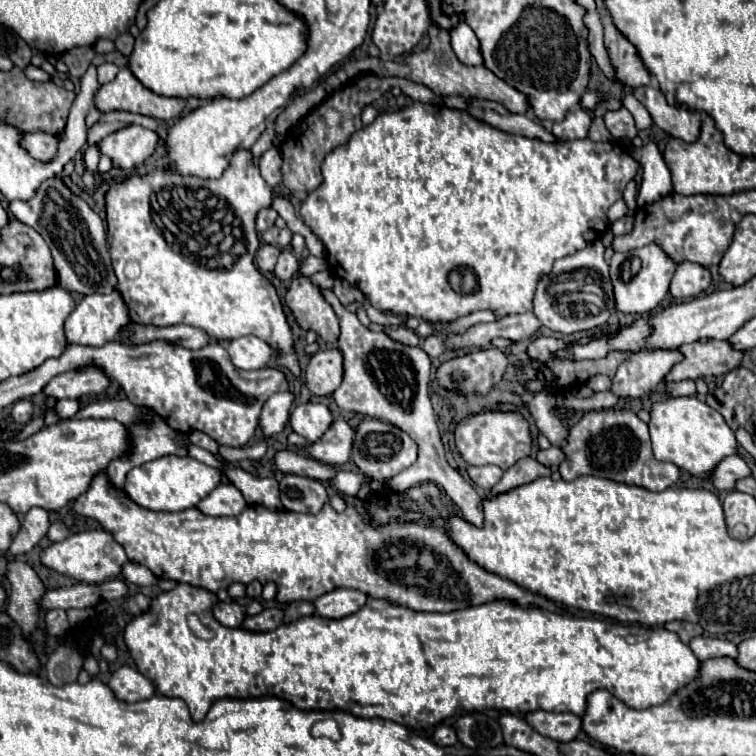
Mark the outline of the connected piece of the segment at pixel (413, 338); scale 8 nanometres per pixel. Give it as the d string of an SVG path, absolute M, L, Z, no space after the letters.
M408 327L392 329L392 331L388 331L388 335L390 335L392 339L396 339L396 341L404 343L404 345L418 345L418 343L420 343L418 335L416 335L412 329L408 329Z

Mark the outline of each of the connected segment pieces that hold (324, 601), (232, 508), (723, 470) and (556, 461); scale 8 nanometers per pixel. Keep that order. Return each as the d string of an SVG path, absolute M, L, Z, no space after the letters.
M334 589L330 593L320 595L314 601L316 615L328 619L342 619L346 615L352 615L364 603L366 603L366 595L362 591L352 591L352 589Z
M220 483L206 499L202 499L196 507L212 517L220 517L220 515L240 515L242 509L248 503L244 501L240 489L236 489L236 485L232 483Z
M730 455L726 457L712 473L712 483L716 489L724 489L724 491L732 491L736 487L738 479L750 477L750 467L746 465L746 461L740 455Z
M550 447L550 449L546 449L546 451L540 449L540 451L536 453L536 459L538 459L542 465L552 467L552 465L560 465L560 463L562 463L560 455L564 455L564 451L562 451L560 447Z

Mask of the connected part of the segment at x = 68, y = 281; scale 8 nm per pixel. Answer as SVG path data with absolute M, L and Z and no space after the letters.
M52 177L42 183L38 193L28 203L18 203L14 207L14 215L18 221L34 227L48 243L58 271L60 287L80 295L92 295L94 291L108 293L116 289L116 275L112 271L106 247L108 243L104 223L82 197L74 195L64 185L62 179Z

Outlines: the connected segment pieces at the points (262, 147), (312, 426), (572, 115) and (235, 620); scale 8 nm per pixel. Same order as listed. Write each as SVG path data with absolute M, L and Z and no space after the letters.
M266 129L266 131L260 135L260 139L254 143L254 147L250 149L250 151L252 151L252 155L254 155L254 157L258 157L258 155L262 155L266 149L270 149L270 147L272 147L274 137L276 137L274 129Z
M298 403L290 411L290 427L306 437L308 441L318 441L322 433L332 425L332 413L326 405L322 403Z
M574 107L572 111L568 111L568 115L564 117L564 121L554 123L552 127L552 135L558 141L572 141L572 139L584 139L588 135L588 127L590 127L590 115L586 111L582 111L580 107Z
M222 601L222 603L214 605L212 613L224 627L240 627L244 623L244 619L248 617L246 615L246 605L238 603L238 601L234 601L234 605Z

